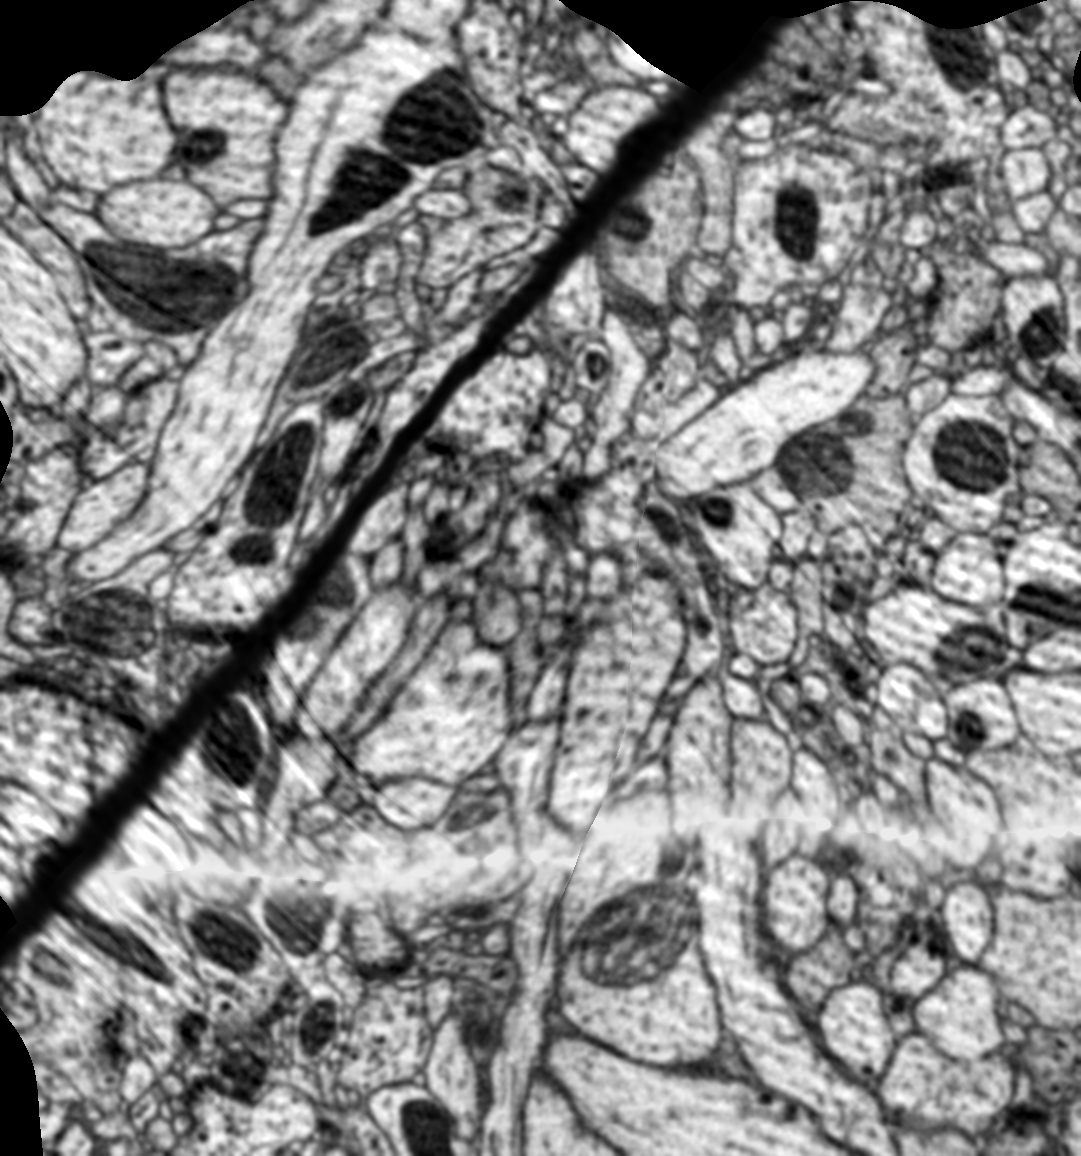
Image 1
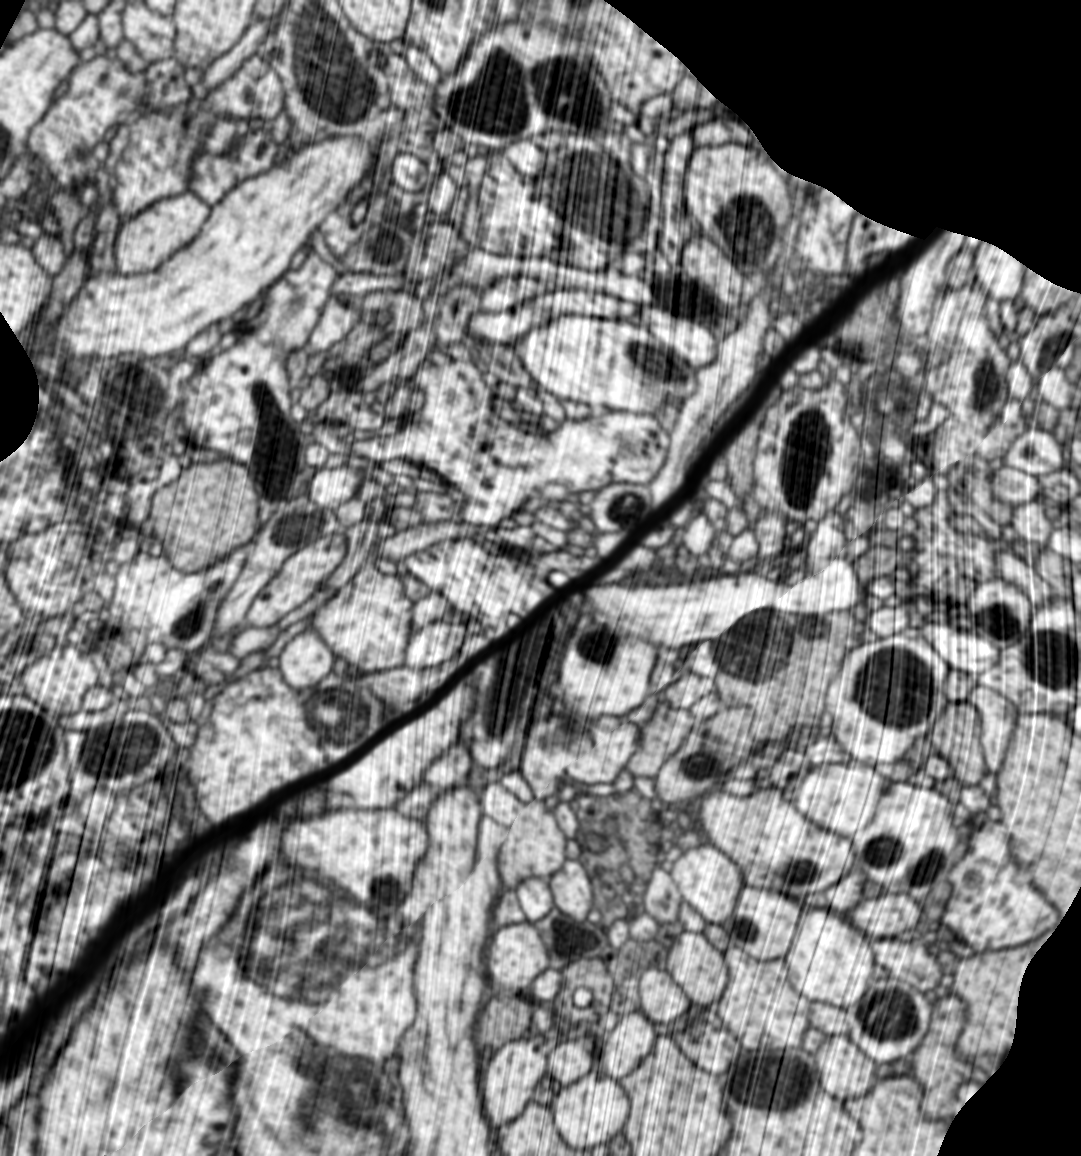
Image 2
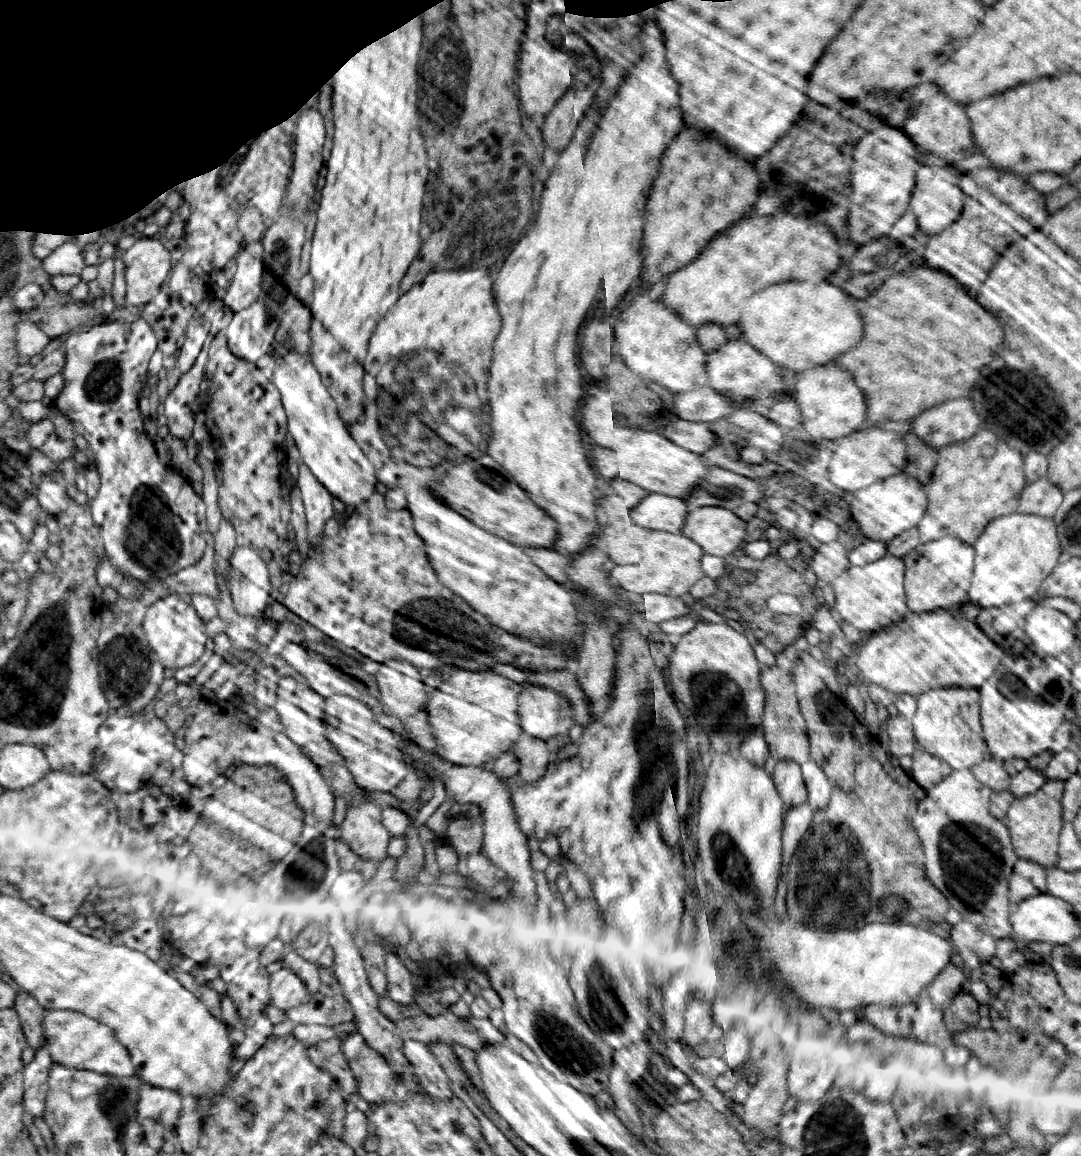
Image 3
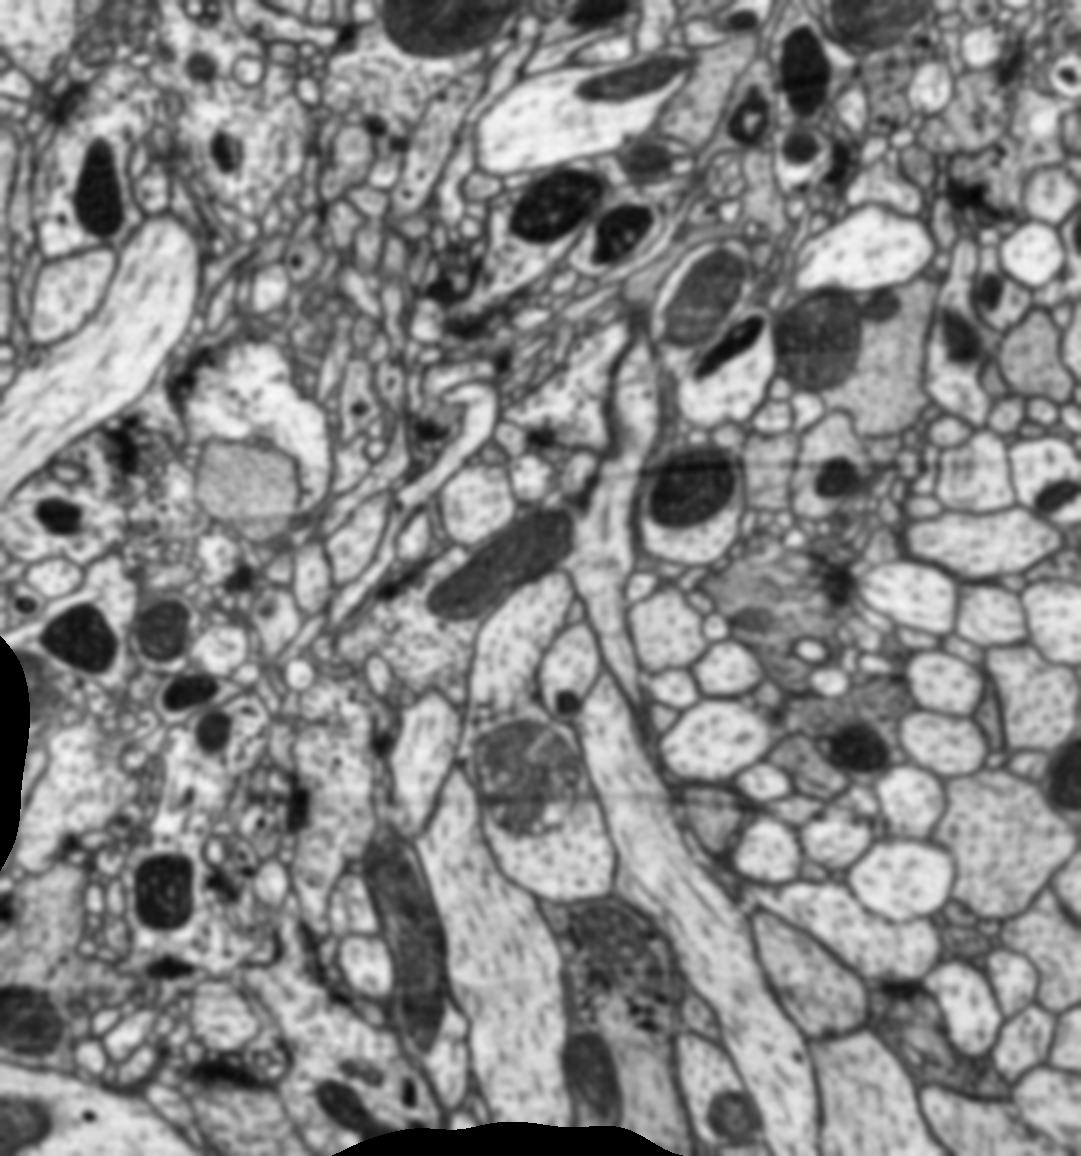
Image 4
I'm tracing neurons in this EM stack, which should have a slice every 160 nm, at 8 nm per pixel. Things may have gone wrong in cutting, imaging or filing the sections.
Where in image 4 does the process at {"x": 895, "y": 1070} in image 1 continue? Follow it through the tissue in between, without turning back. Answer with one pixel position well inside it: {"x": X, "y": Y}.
{"x": 870, "y": 946}

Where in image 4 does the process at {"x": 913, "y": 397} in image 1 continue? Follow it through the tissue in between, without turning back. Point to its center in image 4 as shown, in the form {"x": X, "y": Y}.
{"x": 942, "y": 223}

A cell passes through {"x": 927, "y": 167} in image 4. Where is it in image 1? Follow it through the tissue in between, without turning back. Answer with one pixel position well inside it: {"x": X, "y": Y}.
{"x": 892, "y": 359}

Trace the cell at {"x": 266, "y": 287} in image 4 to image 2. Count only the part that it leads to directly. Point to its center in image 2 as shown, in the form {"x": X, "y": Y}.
{"x": 339, "y": 315}

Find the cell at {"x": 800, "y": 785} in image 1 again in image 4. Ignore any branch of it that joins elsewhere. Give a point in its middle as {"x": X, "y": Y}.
{"x": 729, "y": 670}

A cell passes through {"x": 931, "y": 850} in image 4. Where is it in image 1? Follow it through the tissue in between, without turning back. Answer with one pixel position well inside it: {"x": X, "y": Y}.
{"x": 963, "y": 1021}

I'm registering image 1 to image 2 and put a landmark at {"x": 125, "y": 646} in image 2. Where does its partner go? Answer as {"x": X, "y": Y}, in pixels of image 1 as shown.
{"x": 180, "y": 780}

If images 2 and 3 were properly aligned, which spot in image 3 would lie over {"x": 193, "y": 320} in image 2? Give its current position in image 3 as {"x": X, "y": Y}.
{"x": 155, "y": 984}

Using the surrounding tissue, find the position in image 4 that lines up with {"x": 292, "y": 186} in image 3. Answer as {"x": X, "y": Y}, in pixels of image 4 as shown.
{"x": 429, "y": 1062}

